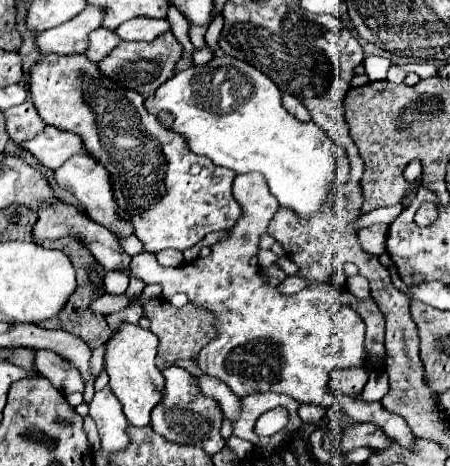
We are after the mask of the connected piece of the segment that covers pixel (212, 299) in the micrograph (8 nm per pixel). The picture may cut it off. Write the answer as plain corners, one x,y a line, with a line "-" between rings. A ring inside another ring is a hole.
237,176
233,182
233,196
241,206
241,218
227,230
227,238
211,246
207,258
193,260
187,264
189,270
185,270
185,264
179,268
163,268
151,252
141,252
131,260
135,276
145,284
159,282
165,298
183,292
191,302
205,302
205,306
217,312
217,340
199,354
197,362
205,374
225,382
237,396
277,392
301,404
323,408
341,406
343,414
357,422
375,422
389,438
411,450
415,436
401,416
385,412
381,402
365,402
361,394
343,398
329,388
333,368
355,368
363,366
367,360
363,320
357,316
357,340
345,336
341,328
343,306
337,300
341,290
329,282
311,284
301,292
287,296
277,292
275,286
269,286
261,278
259,268
249,264
259,252
261,234
267,232
267,224
279,208
277,198
269,192
263,176

